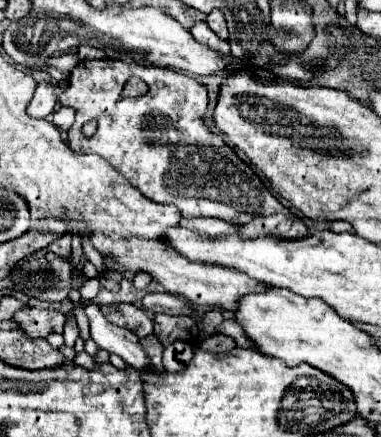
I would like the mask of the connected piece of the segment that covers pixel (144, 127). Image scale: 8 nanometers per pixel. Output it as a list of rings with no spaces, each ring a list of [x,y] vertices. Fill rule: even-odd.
[[[103,58],[103,60],[83,60],[83,62],[79,62],[75,68],[73,68],[73,72],[69,74],[69,84],[67,84],[67,88],[63,90],[63,94],[59,96],[59,106],[71,106],[73,110],[75,110],[75,122],[73,122],[73,126],[71,126],[71,130],[69,130],[69,146],[71,146],[71,150],[73,152],[79,152],[79,154],[99,154],[101,158],[105,158],[121,176],[125,176],[135,188],[139,188],[141,192],[143,192],[143,196],[147,196],[149,200],[155,200],[155,202],[159,202],[159,204],[175,204],[179,210],[181,210],[181,214],[183,214],[183,218],[195,218],[195,216],[211,216],[211,218],[221,218],[221,220],[225,220],[225,222],[231,222],[231,224],[239,224],[239,226],[245,226],[245,228],[239,228],[239,234],[241,236],[245,236],[245,238],[259,238],[259,236],[275,236],[275,238],[279,238],[279,240],[301,240],[301,238],[307,238],[307,234],[309,234],[309,230],[307,230],[307,226],[305,226],[305,222],[301,220],[301,218],[297,218],[293,212],[289,212],[269,190],[267,190],[267,186],[261,182],[261,178],[233,152],[233,148],[231,146],[227,146],[223,140],[215,140],[215,136],[209,132],[205,132],[205,128],[203,128],[203,132],[199,132],[197,128],[195,128],[195,118],[193,118],[193,122],[191,122],[191,118],[187,118],[189,114],[205,114],[205,108],[207,108],[207,88],[203,86],[203,84],[199,84],[195,78],[191,78],[191,76],[187,76],[187,74],[183,74],[183,72],[177,72],[177,70],[171,70],[171,68],[155,68],[153,64],[151,66],[141,66],[141,64],[125,64],[123,60],[107,60],[107,58]],[[131,76],[137,76],[137,78],[141,78],[141,80],[145,80],[147,84],[149,84],[149,92],[145,94],[145,96],[141,96],[141,98],[123,98],[121,96],[121,92],[123,92],[123,86],[125,86],[125,82],[131,78]],[[89,120],[97,120],[97,134],[93,136],[93,138],[85,138],[83,134],[81,134],[81,126],[85,124],[85,122],[89,122]]]

